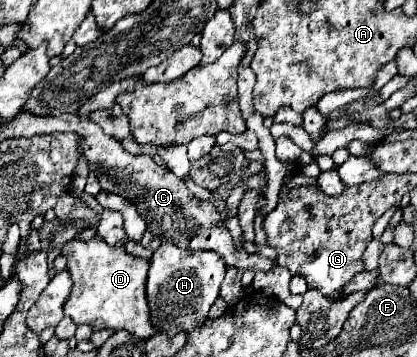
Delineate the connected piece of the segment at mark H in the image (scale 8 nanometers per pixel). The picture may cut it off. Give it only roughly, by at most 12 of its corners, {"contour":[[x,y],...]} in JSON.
{"contour":[[155,249],[147,303],[173,339],[205,325],[227,265],[211,251]]}

